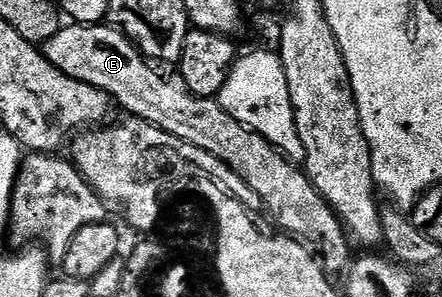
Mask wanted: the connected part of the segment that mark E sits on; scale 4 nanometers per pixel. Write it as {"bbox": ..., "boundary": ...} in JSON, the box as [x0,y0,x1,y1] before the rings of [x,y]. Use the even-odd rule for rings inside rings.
{"bbox":[42,24,350,272],"boundary":[[[64,24],[49,42],[43,43],[42,49],[46,60],[50,60],[58,72],[66,72],[66,76],[106,92],[113,103],[131,117],[146,120],[170,132],[170,136],[178,136],[178,140],[186,140],[186,144],[194,144],[194,148],[202,148],[202,152],[210,152],[210,156],[218,156],[218,160],[238,172],[238,176],[262,196],[264,210],[276,217],[285,235],[307,244],[319,255],[325,271],[333,272],[345,265],[350,239],[307,173],[258,132],[234,120],[216,98],[194,96],[178,72],[172,72],[169,78],[159,74],[156,71],[159,69],[115,25]]]}

